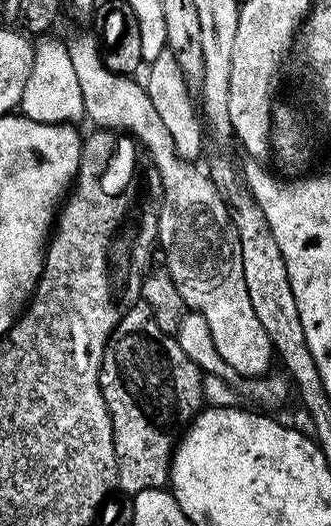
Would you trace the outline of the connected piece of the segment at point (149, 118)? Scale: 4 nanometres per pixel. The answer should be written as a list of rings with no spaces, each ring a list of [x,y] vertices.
[[[94,34],[91,35],[79,35],[75,40],[70,40],[67,43],[67,52],[69,53],[69,61],[73,61],[73,70],[77,73],[77,85],[81,85],[81,101],[83,102],[83,114],[89,120],[92,119],[95,122],[96,128],[105,131],[118,131],[124,135],[130,135],[131,138],[136,139],[139,146],[146,151],[147,155],[151,159],[151,166],[154,167],[157,174],[161,177],[161,185],[163,186],[163,204],[159,207],[159,233],[157,236],[158,246],[163,247],[163,251],[167,254],[167,263],[165,263],[165,269],[169,273],[169,277],[173,281],[173,285],[177,285],[177,293],[181,293],[181,301],[183,302],[184,308],[190,309],[191,307],[195,311],[199,311],[199,315],[203,318],[203,323],[207,326],[207,333],[211,337],[211,343],[215,346],[215,351],[219,354],[217,357],[219,363],[225,365],[233,365],[233,369],[237,369],[239,375],[246,375],[248,377],[254,377],[257,375],[268,374],[272,370],[271,362],[276,362],[277,356],[274,347],[272,347],[269,337],[265,333],[265,325],[261,325],[261,321],[257,321],[257,313],[253,313],[253,305],[249,302],[249,289],[245,289],[245,273],[241,269],[241,241],[237,237],[237,229],[233,225],[231,220],[231,214],[229,209],[225,205],[225,201],[221,201],[219,191],[215,187],[215,183],[211,180],[210,174],[206,170],[198,171],[195,168],[194,162],[183,159],[177,153],[177,149],[173,145],[173,137],[170,136],[169,132],[166,131],[165,125],[161,122],[161,117],[157,117],[157,109],[153,109],[153,101],[149,101],[149,93],[147,92],[146,86],[142,82],[138,83],[138,78],[135,77],[124,77],[117,75],[107,68],[105,61],[103,60],[103,52],[101,50],[101,44]]]

